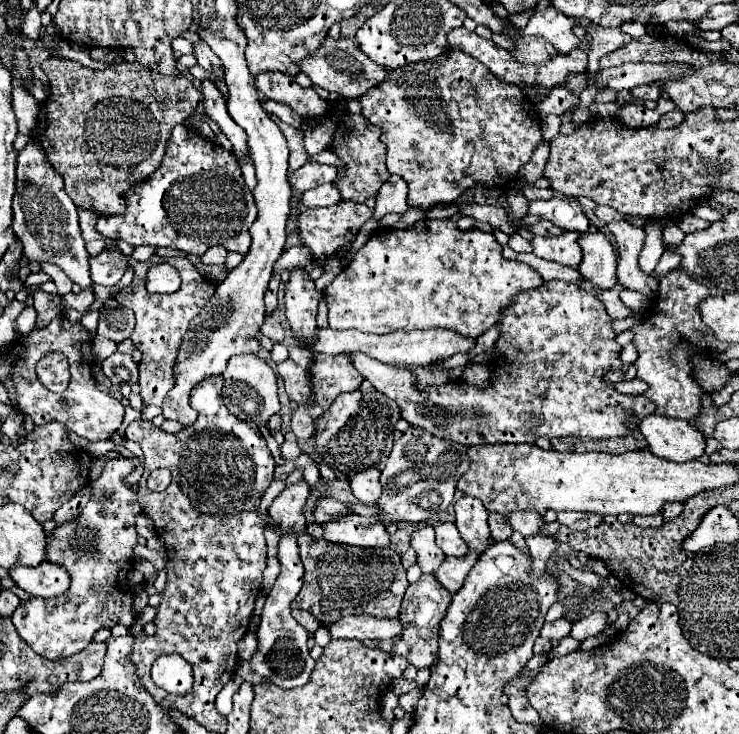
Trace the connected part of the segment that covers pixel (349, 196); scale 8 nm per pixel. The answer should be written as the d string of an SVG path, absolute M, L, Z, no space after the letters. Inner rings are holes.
M346 111L342 113L332 115L336 121L336 133L330 151L336 153L346 163L346 169L340 169L340 175L334 183L340 189L342 199L364 203L368 197L374 197L382 187L382 183L386 183L390 177L386 169L386 145L380 141L380 129L376 125L370 125L364 119L364 115L352 115Z

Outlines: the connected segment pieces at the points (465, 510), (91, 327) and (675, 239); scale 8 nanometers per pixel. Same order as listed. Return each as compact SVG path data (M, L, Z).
M462 497L454 503L456 527L472 551L486 551L490 547L490 529L488 529L488 513L482 501L472 497Z
M89 310L81 319L81 324L90 332L93 338L97 335L99 315L98 311Z
M668 225L664 229L664 241L668 245L680 245L684 241L684 237L686 237L686 233L678 225Z

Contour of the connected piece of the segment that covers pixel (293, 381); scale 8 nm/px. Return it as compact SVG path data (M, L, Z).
M286 359L284 363L278 363L278 373L284 379L284 387L290 399L294 399L299 405L310 399L310 383L306 383L306 369L298 367L292 359Z

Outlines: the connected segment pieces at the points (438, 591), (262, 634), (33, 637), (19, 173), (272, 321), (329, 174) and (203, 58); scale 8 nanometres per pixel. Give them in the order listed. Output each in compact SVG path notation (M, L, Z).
M422 575L420 581L410 585L404 595L402 609L400 609L400 621L404 625L402 635L390 641L382 641L380 649L406 657L410 665L414 665L416 669L434 665L438 657L438 627L440 627L440 621L444 619L444 613L450 601L452 601L452 595L446 589L442 589L442 585L438 585L434 575Z
M288 533L278 543L278 561L280 561L282 571L280 571L272 591L268 593L262 621L260 621L260 627L256 633L260 651L250 659L250 665L258 675L274 675L274 671L282 671L282 687L284 689L302 687L308 681L308 677L316 665L316 661L310 657L310 651L306 647L308 631L302 625L298 625L296 619L290 615L290 603L300 593L302 581L304 581L304 567L302 567L300 555L298 555L296 537L298 537L296 533Z
M120 457L106 461L102 475L90 483L92 495L86 507L80 511L76 519L70 519L62 525L58 525L48 537L48 547L46 547L46 559L50 563L62 565L70 573L70 589L62 593L62 597L50 597L50 599L40 599L32 597L28 601L20 601L18 609L12 615L12 623L18 631L18 635L40 655L46 659L62 659L62 657L72 656L85 649L92 641L96 631L100 629L112 629L116 623L122 623L126 627L132 627L136 623L138 611L134 609L134 595L128 589L128 573L134 565L134 547L136 547L136 529L134 529L134 519L142 511L136 493L132 487L124 485L122 479L134 471L134 465L130 459Z
M30 141L16 159L16 193L14 193L14 219L12 229L16 237L22 241L22 259L26 263L32 261L48 261L58 265L72 283L76 283L82 291L92 285L88 273L88 251L84 247L84 239L80 235L78 225L78 207L64 191L64 181L56 173L56 169L46 161L42 149Z
M266 317L266 321L264 321L264 325L260 327L260 331L266 335L266 337L270 337L274 343L280 343L282 339L284 339L284 329L282 329L282 325L280 325L280 321L276 319L276 317Z
M306 163L302 165L298 171L294 171L288 181L292 185L292 189L296 189L298 193L304 193L308 189L314 189L318 185L324 183L332 183L338 175L338 169L332 165L320 165L320 163Z
M196 41L196 43L192 43L192 47L194 47L194 57L196 57L196 61L198 61L198 65L200 67L204 67L204 69L208 69L212 75L216 75L218 79L222 79L224 77L224 69L222 69L222 63L220 63L220 59L214 55L214 51L210 49L210 45L206 45L206 41Z

